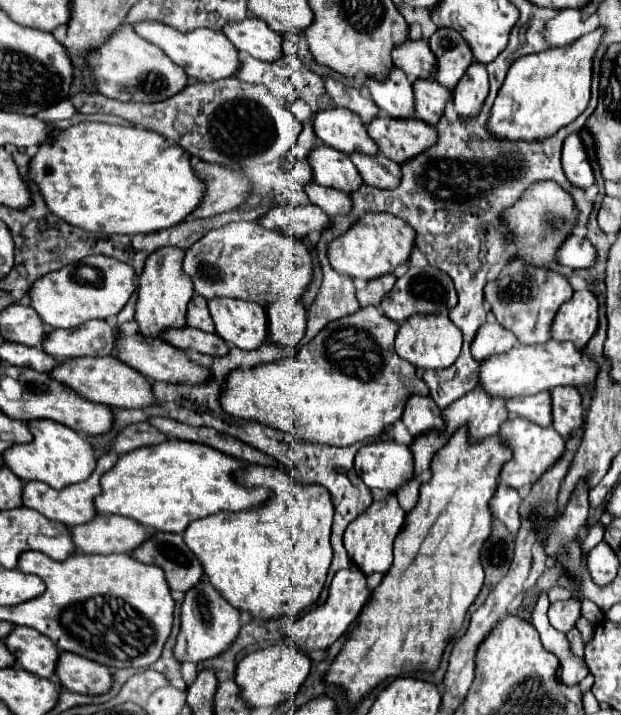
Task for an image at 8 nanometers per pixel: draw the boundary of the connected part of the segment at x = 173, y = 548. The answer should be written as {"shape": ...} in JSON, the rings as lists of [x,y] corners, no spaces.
{"shape":[[[152,532],[150,538],[144,540],[144,544],[130,552],[130,556],[138,562],[160,566],[166,574],[170,590],[178,592],[190,590],[204,574],[202,564],[184,544],[182,534]]]}

